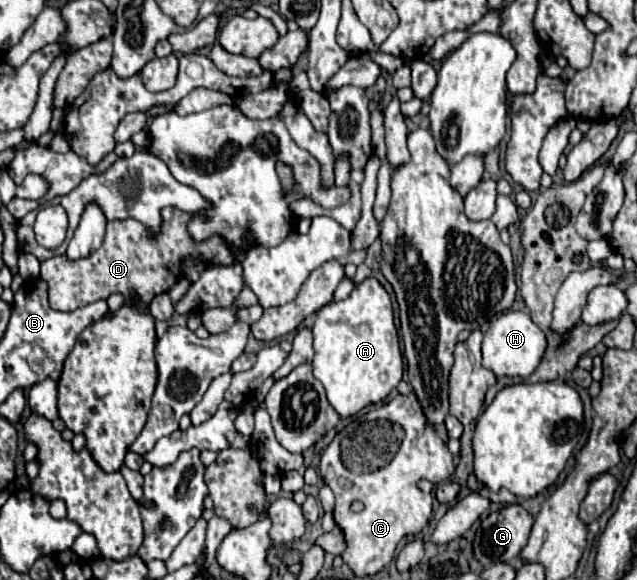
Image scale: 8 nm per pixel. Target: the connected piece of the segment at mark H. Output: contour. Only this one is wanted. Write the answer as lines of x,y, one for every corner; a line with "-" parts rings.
505,311
485,333
483,337
483,367
491,369
497,377
509,375
509,377
529,377
543,353
547,349
545,333
531,321
531,317
523,311

